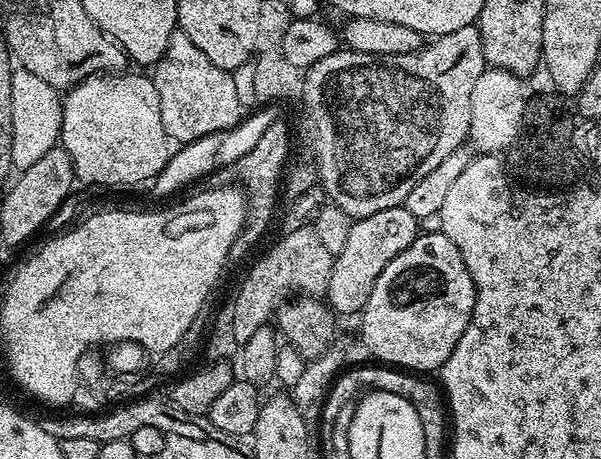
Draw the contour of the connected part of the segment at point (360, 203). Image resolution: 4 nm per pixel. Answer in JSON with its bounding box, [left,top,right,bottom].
[305,26,487,219]

